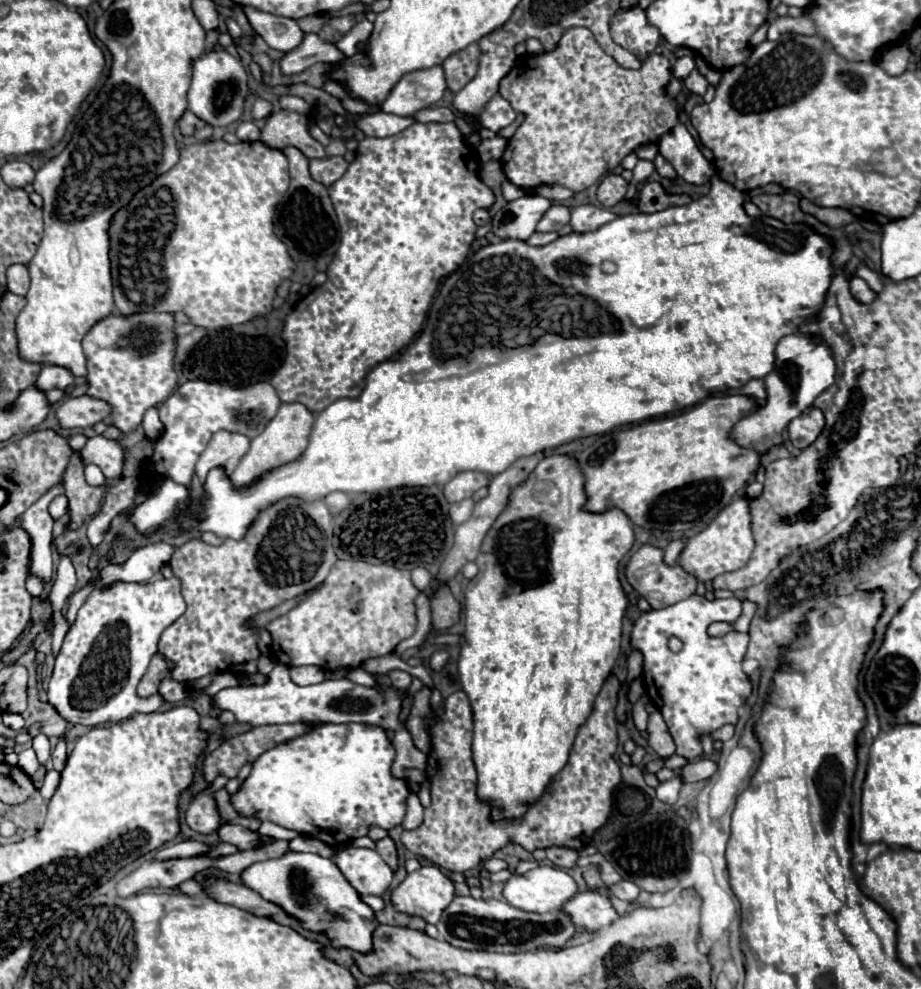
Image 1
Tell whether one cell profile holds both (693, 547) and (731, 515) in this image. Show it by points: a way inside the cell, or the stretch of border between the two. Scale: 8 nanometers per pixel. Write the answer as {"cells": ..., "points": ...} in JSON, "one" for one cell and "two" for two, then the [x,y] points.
{"cells":"one","points":[[720,540],[731,526]]}

